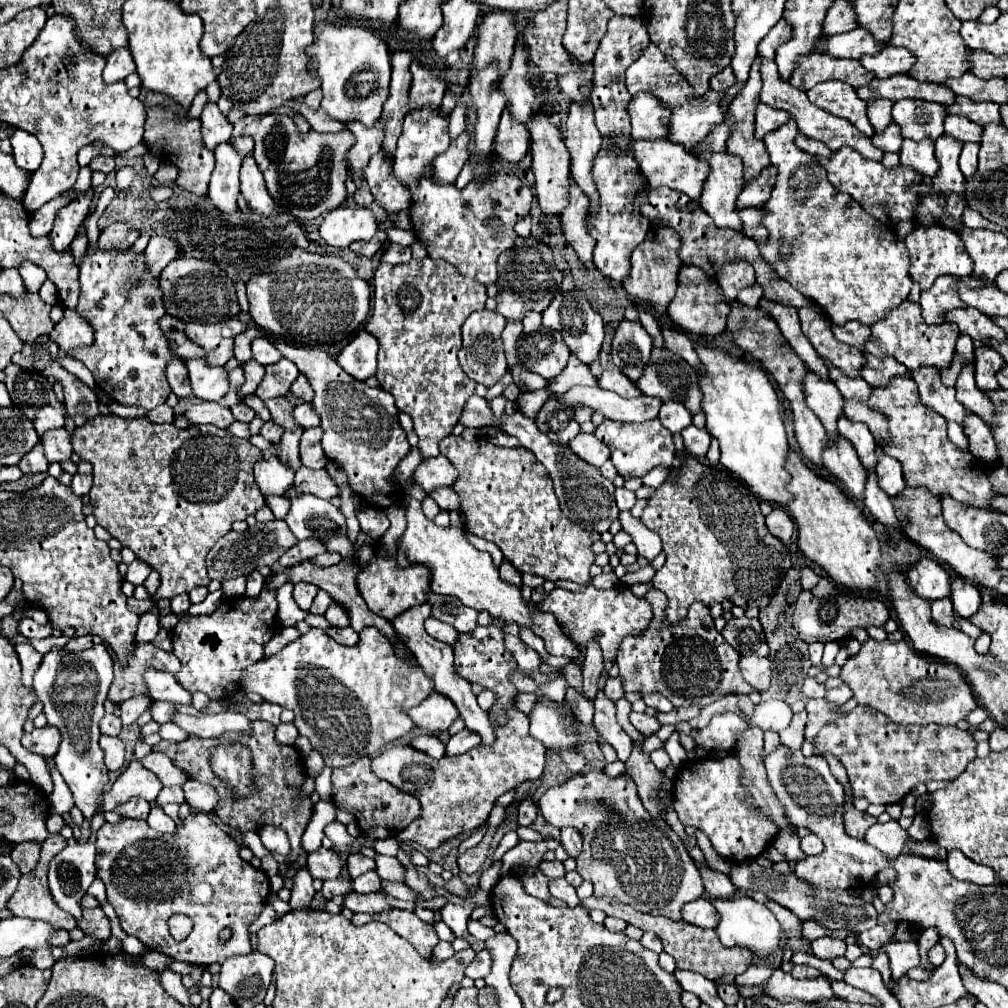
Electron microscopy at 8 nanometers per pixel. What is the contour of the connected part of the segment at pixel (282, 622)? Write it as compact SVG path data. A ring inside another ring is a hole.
M284 584L276 590L276 600L278 600L277 619L278 624L281 627L291 627L298 622L298 620L304 620L306 612L300 610L296 604L294 604L294 598L292 598L292 584Z

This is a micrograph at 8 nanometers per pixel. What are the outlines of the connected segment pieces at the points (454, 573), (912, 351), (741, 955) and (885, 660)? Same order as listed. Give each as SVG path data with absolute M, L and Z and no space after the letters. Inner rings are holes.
M411 499L405 508L406 532L398 540L398 548L406 552L406 558L410 564L422 564L430 568L432 580L430 588L436 594L448 594L462 600L466 606L474 610L488 610L494 618L504 618L506 622L516 622L518 626L532 626L534 634L540 636L546 642L546 650L554 656L568 656L578 658L580 652L576 646L568 642L568 638L562 634L560 626L556 624L552 614L544 614L538 608L530 610L520 594L520 588L506 584L498 576L498 568L494 566L488 552L476 550L472 544L468 544L464 536L464 528L438 528L432 520L428 520L422 512L421 503Z
M902 302L896 310L890 310L884 322L876 322L870 326L872 338L868 338L864 352L872 356L892 356L900 364L904 364L910 372L920 370L922 366L934 366L938 370L946 368L954 358L954 344L960 336L960 330L956 324L926 324L920 314L920 304L914 302Z
M590 896L586 900L580 900L580 906L586 908L586 910L604 910L608 916L614 916L614 918L622 918L624 922L628 924L634 924L638 928L642 928L644 932L646 930L652 930L658 934L658 938L662 940L664 944L664 952L668 952L674 960L676 960L676 966L682 968L682 970L692 970L692 972L698 972L702 976L706 976L708 980L716 980L718 976L722 974L732 974L732 976L738 976L742 974L750 964L752 964L752 952L746 950L746 948L726 948L720 944L718 940L718 934L714 930L702 930L690 922L684 922L684 920L668 920L664 916L652 916L652 914L644 914L644 912L638 912L634 910L632 906L616 900L616 898L596 898L596 896Z
M868 640L866 644L862 644L860 652L852 658L848 658L848 662L842 666L840 678L844 684L850 686L850 690L854 692L854 700L860 706L870 706L874 710L880 710L882 714L886 714L892 722L898 724L942 724L942 726L952 726L958 720L962 720L968 712L972 712L978 704L972 696L970 686L966 684L964 676L960 674L960 670L948 662L942 660L932 660L926 658L922 654L918 654L914 648L910 648L908 642L876 642L876 640Z

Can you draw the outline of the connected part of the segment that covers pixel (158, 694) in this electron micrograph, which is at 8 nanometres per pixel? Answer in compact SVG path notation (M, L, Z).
M148 670L144 674L144 680L148 684L152 700L164 700L172 704L190 704L192 702L192 694L184 690L184 686L180 686L172 674L166 674L160 670Z

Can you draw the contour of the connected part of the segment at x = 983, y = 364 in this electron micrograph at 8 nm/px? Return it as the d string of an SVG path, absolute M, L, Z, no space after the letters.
M978 346L974 366L976 366L976 384L982 392L1000 388L996 382L996 372L1004 366L1004 360L994 348Z

